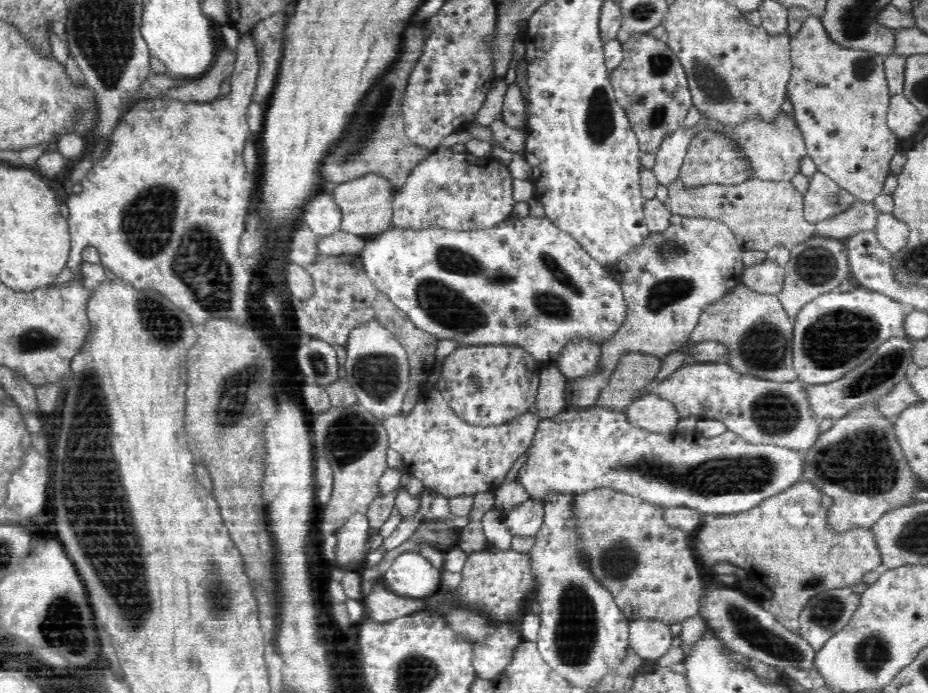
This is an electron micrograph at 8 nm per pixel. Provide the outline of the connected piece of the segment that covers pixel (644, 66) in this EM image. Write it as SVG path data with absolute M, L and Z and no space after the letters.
M648 33L635 34L623 44L623 60L609 74L616 102L626 109L631 129L639 138L640 150L655 154L666 136L682 126L692 95L676 53L664 41Z

